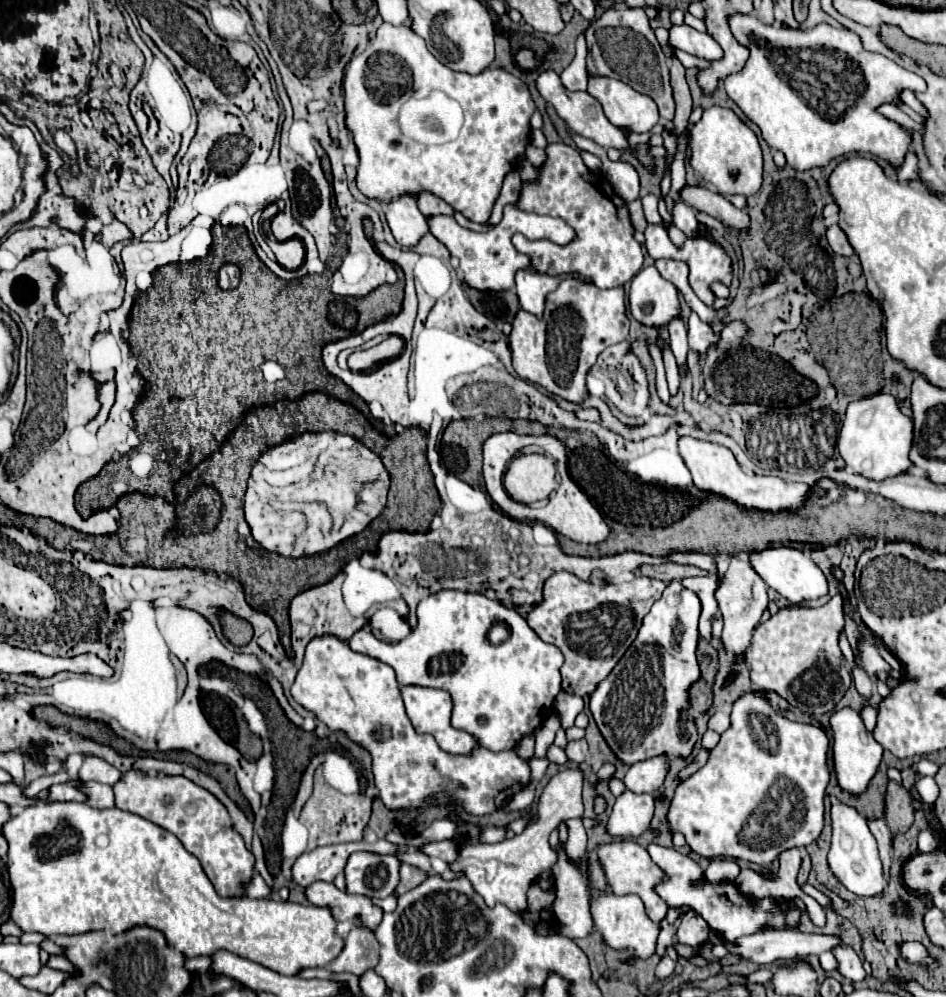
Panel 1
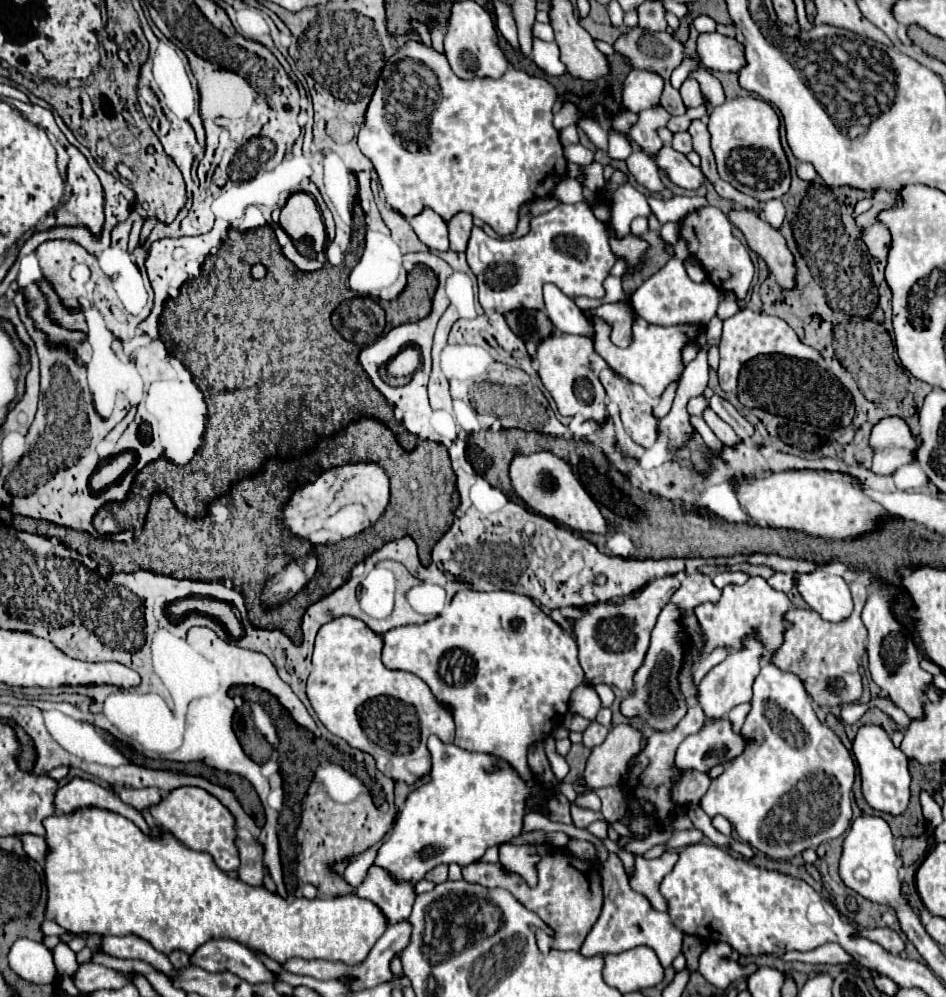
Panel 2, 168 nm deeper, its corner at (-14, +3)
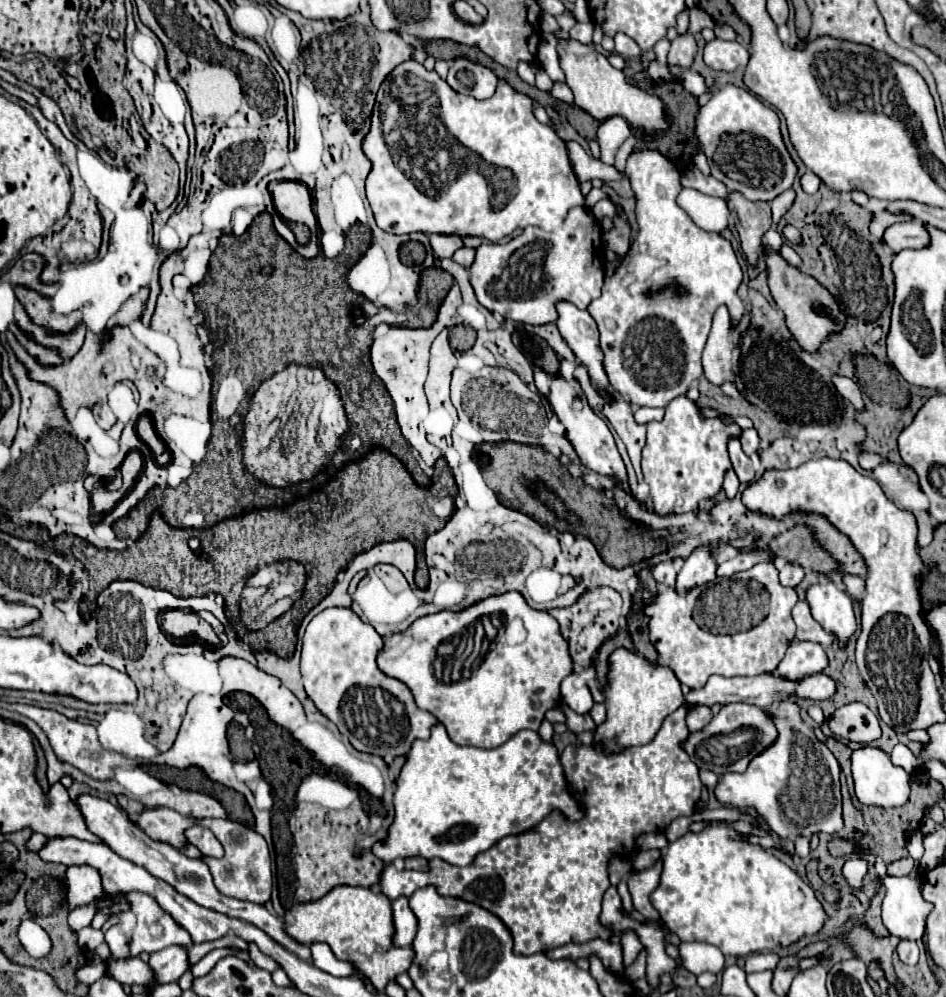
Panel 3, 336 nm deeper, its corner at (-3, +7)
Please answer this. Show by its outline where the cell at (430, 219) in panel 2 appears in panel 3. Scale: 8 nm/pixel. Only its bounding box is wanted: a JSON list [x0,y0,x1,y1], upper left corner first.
[429,234,465,258]

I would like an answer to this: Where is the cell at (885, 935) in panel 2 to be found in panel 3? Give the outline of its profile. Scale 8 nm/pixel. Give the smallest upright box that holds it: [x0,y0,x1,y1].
[897,940,919,964]

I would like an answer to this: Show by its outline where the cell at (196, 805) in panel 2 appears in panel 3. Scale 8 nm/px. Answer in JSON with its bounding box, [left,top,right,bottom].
[187,826,223,858]

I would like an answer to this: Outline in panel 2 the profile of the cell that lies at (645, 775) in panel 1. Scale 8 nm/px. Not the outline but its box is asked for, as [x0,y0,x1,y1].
[674,720,746,770]

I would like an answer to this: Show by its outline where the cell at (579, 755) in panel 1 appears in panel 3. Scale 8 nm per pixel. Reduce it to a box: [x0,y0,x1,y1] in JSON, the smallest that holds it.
[559,704,595,734]

